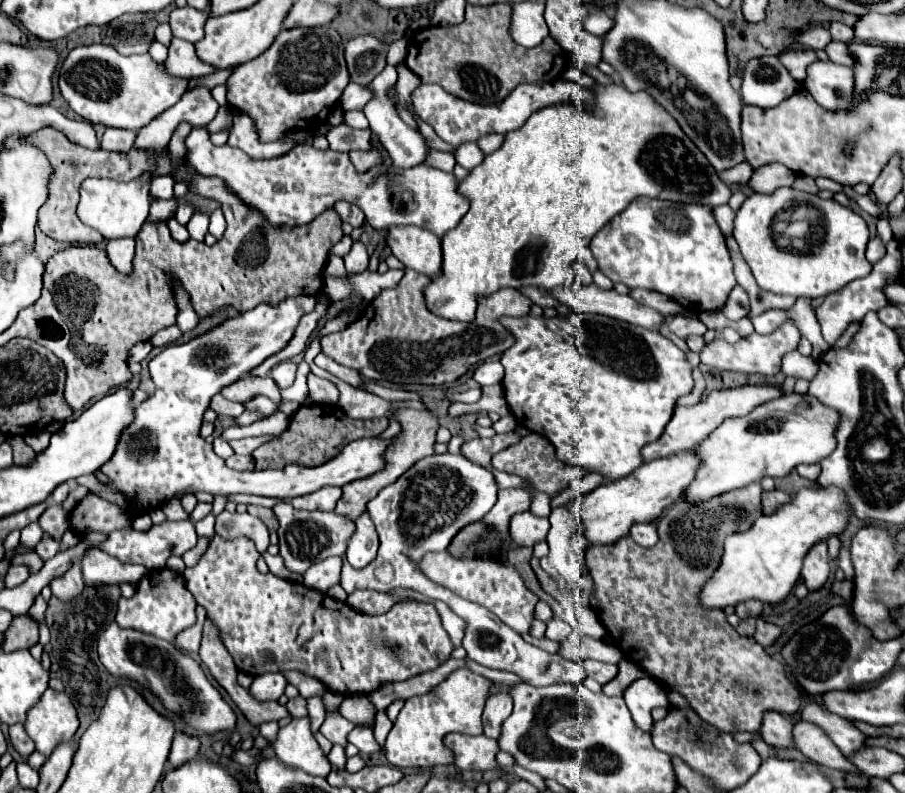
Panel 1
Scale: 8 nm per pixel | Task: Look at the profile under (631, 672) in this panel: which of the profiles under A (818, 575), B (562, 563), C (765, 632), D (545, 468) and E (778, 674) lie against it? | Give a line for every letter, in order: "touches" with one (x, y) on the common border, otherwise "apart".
A: apart
B: apart
C: apart
D: apart
E: touches (636, 664)

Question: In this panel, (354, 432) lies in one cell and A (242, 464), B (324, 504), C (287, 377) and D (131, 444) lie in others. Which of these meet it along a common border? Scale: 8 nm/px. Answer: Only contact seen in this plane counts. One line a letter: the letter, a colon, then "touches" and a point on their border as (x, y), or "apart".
A: touches (254, 461)
B: apart
C: apart
D: touches (318, 464)

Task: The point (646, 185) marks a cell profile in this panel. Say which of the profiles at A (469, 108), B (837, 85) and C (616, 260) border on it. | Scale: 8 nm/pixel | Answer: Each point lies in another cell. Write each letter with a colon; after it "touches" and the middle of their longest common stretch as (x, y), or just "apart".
A: touches (553, 104)
B: apart
C: touches (649, 198)

